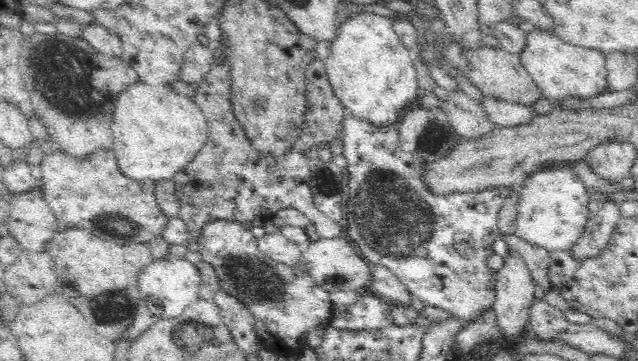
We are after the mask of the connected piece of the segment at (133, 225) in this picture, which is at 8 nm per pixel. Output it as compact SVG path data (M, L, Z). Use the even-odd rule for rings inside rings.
M59 147L59 151L45 153L39 168L43 198L60 223L88 227L92 235L120 245L146 243L153 257L153 239L162 237L166 225L166 215L158 207L152 191L156 187L154 181L134 181L122 175L116 153L110 149L98 149L88 157L74 157Z

